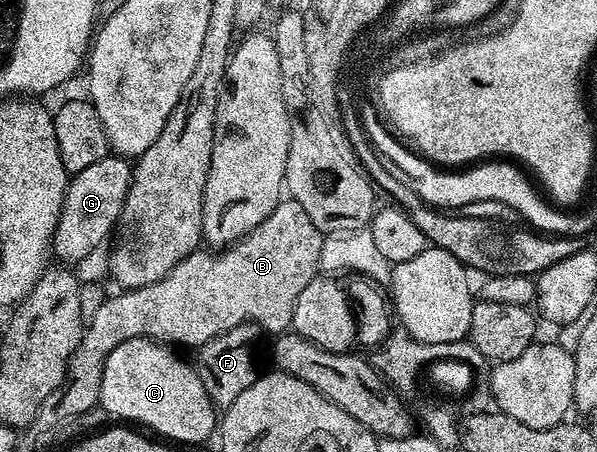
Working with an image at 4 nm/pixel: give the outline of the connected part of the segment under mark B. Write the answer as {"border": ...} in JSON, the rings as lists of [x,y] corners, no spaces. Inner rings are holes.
{"border":[[[285,198],[237,243],[216,254],[192,252],[159,282],[110,295],[84,325],[79,346],[75,346],[75,354],[69,359],[65,381],[39,406],[32,431],[40,434],[47,426],[99,404],[105,359],[119,342],[142,336],[166,346],[182,344],[196,350],[213,336],[240,324],[254,325],[262,333],[284,333],[293,323],[299,294],[319,274],[322,241],[323,235],[307,218],[307,210],[299,202]]]}

